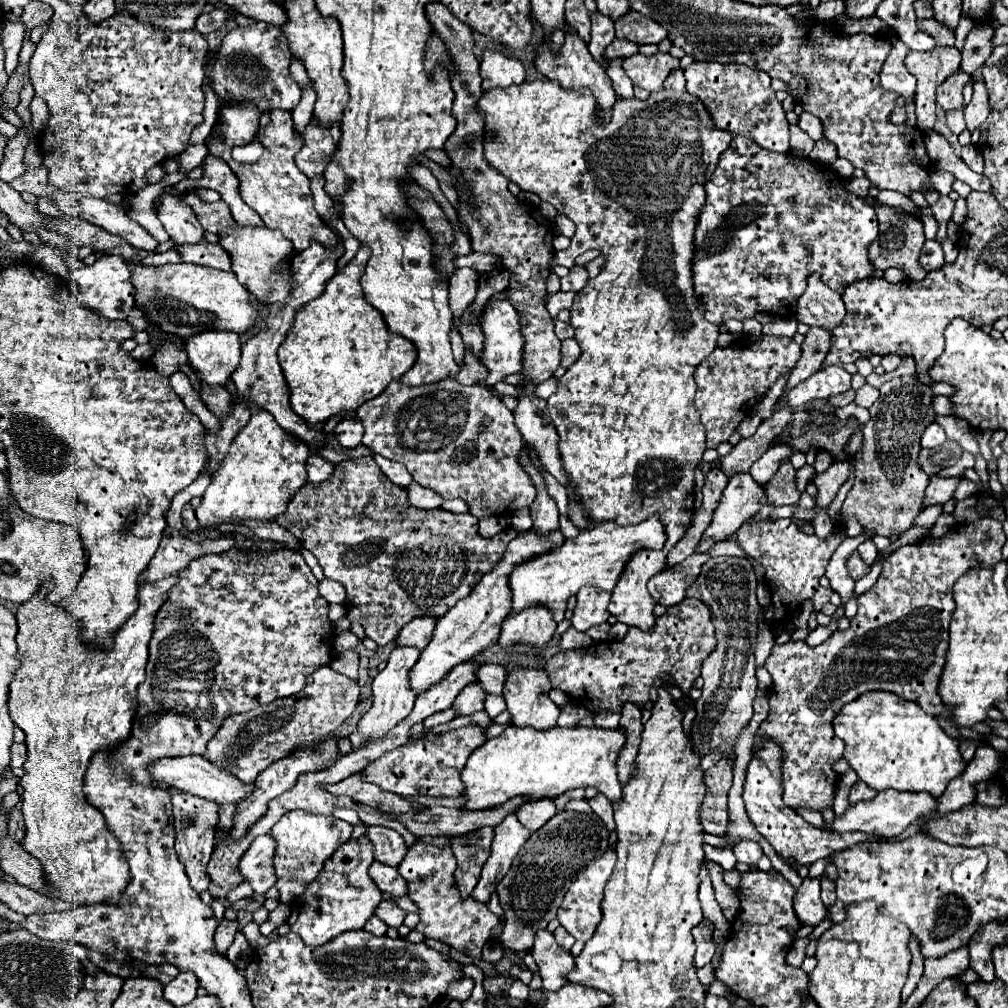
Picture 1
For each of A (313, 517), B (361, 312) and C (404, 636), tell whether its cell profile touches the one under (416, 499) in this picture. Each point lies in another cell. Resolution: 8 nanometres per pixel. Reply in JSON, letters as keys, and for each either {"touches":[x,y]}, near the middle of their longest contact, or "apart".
{"A":{"touches":[416,506]},"B":"apart","C":"apart"}

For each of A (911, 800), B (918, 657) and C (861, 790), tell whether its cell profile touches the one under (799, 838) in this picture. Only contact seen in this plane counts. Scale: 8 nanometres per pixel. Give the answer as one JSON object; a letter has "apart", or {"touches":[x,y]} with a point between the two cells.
{"A":{"touches":[855,830]},"B":{"touches":[780,770]},"C":"apart"}

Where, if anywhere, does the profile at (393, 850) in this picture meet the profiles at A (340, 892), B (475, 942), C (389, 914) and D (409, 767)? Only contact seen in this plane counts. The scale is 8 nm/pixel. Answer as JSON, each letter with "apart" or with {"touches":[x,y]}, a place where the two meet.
{"A":{"touches":[372,845]},"B":{"touches":[402,858]},"C":"apart","D":"apart"}

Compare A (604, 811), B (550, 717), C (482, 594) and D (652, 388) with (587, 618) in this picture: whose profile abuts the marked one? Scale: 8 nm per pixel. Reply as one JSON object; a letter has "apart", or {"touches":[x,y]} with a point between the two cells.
{"A":"apart","B":"apart","C":"apart","D":{"touches":[608,605]}}

